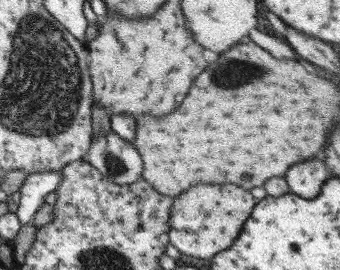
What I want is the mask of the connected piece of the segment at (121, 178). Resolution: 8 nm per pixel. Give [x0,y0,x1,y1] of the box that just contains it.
[85,130,142,184]

